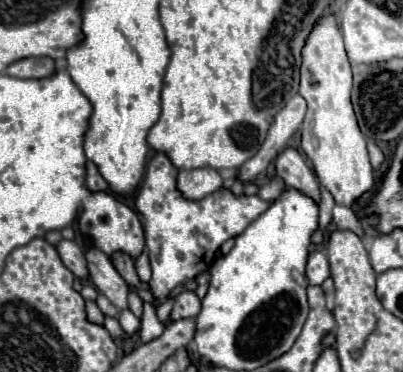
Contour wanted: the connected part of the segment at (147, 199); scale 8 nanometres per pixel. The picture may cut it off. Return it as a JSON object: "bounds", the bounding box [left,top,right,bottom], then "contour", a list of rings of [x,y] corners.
{"bounds":[136,154,270,308],"contour":[[[156,154],[136,192],[136,208],[144,216],[146,250],[152,264],[152,280],[148,286],[154,296],[154,308],[166,302],[178,284],[206,272],[212,266],[218,248],[228,238],[242,234],[254,218],[270,208],[270,202],[264,202],[258,196],[234,196],[230,190],[218,190],[196,202],[184,200],[176,190],[176,174],[178,170],[172,166],[168,156]]]}

